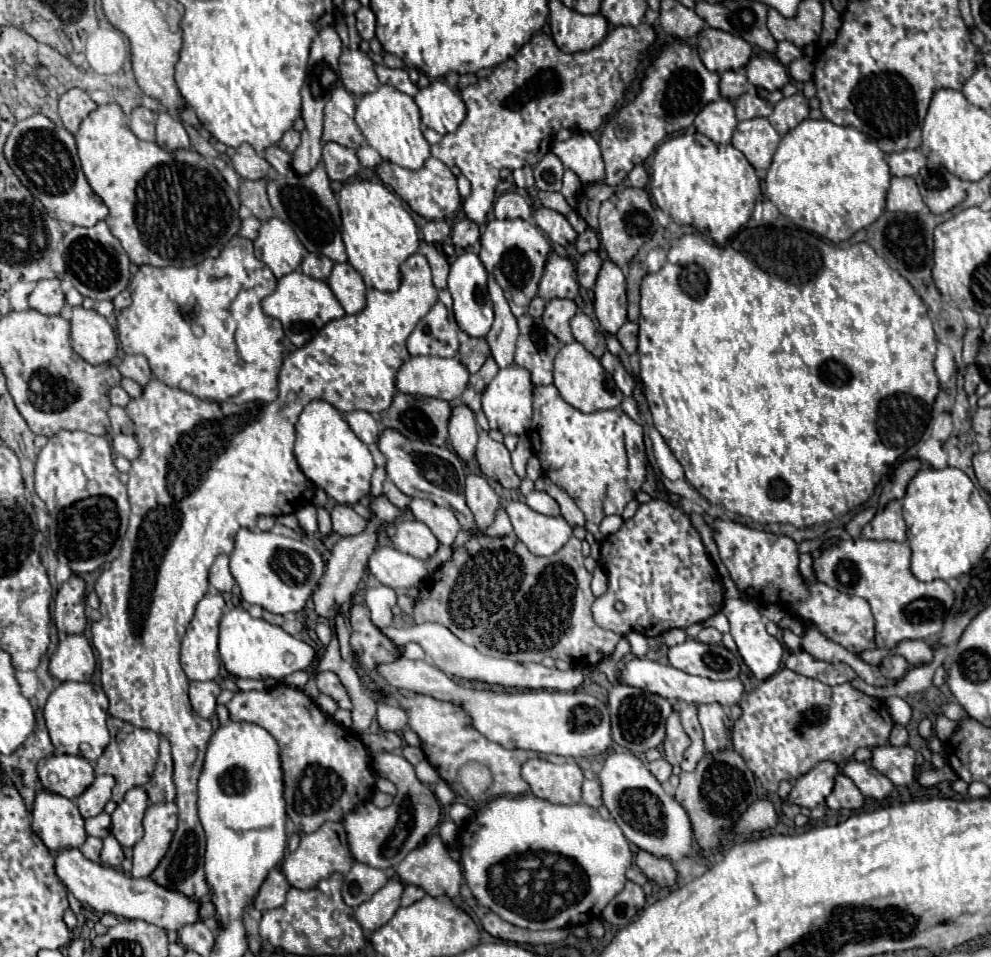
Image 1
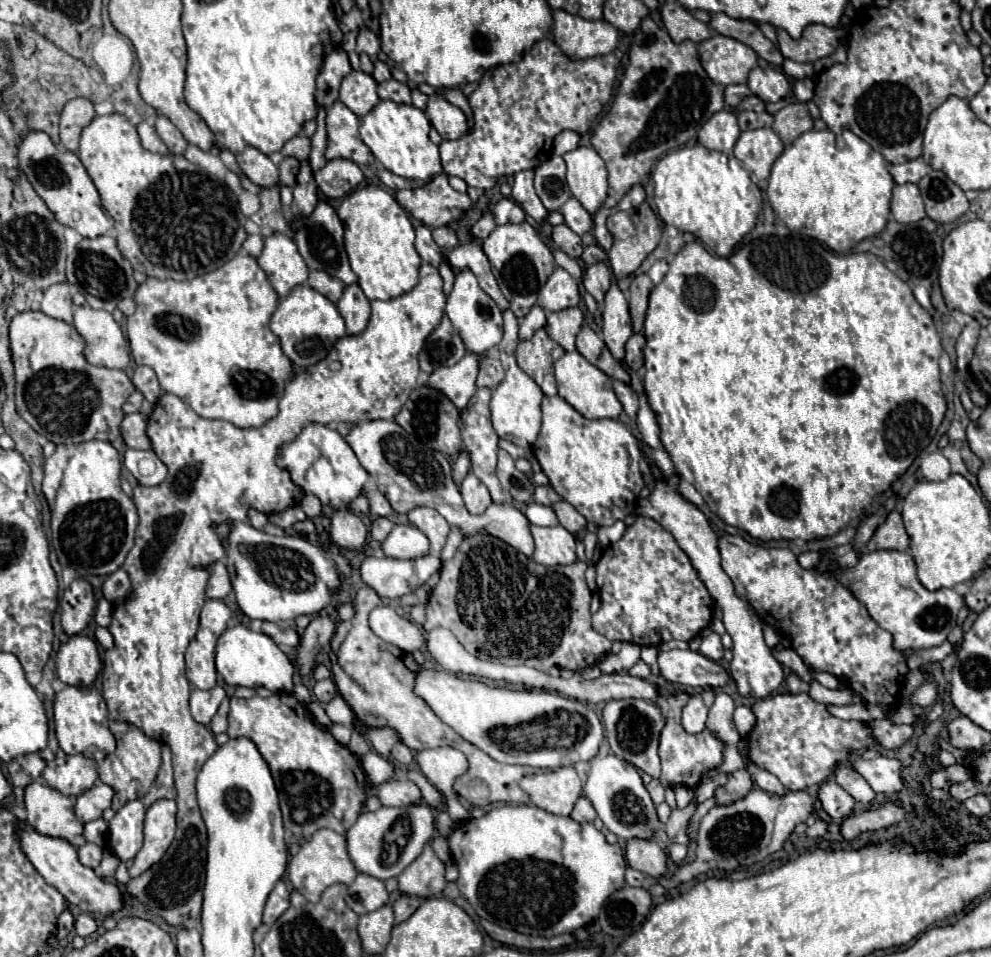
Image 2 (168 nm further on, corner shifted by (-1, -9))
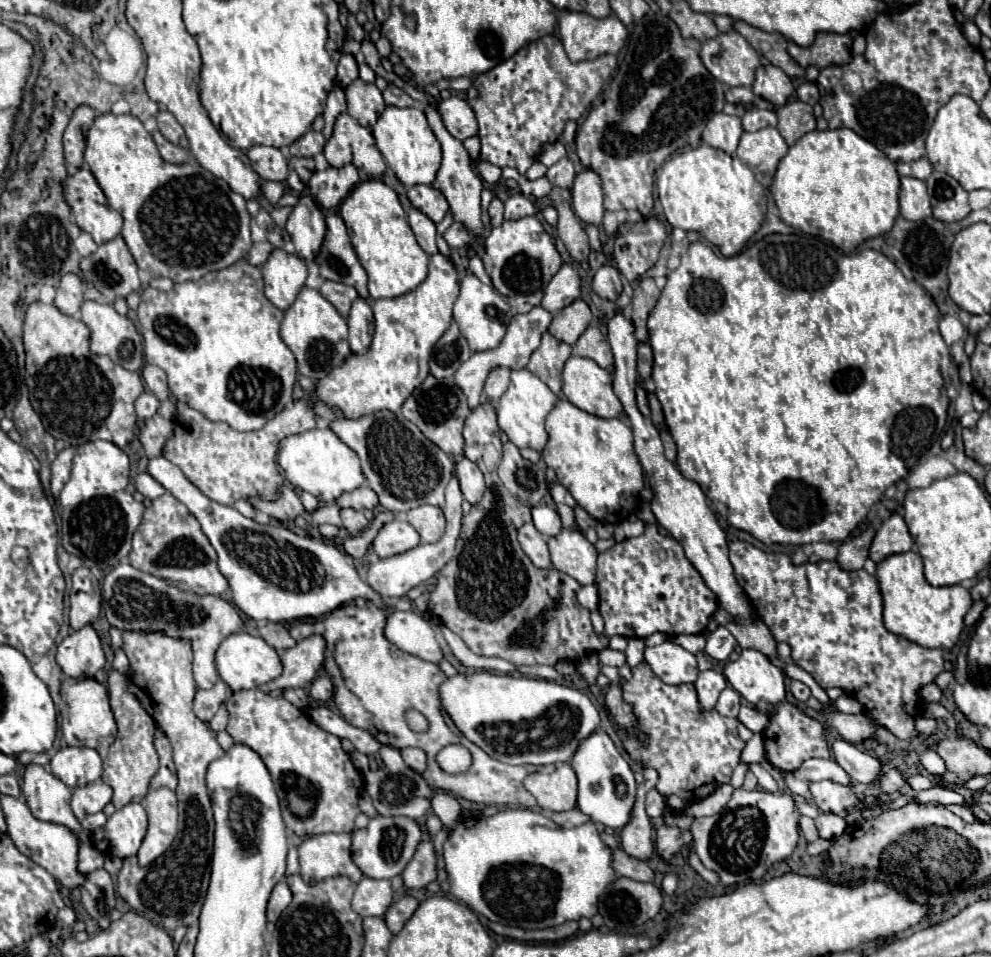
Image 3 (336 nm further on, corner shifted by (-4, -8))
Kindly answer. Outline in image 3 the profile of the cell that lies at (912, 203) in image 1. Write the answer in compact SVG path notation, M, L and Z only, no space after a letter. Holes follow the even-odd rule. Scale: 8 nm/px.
M900 178L900 214L914 222L932 216L926 184L922 180Z

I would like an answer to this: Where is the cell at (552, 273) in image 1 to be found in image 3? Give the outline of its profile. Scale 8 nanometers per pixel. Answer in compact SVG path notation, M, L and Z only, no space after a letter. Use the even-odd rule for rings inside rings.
M562 264L558 274L550 280L550 284L544 290L542 308L554 314L578 298L580 298L580 276L570 264Z

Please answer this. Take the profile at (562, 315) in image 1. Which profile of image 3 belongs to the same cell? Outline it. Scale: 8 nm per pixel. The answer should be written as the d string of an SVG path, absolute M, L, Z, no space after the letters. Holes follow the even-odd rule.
M576 300L574 304L562 308L562 312L554 314L548 332L554 338L558 338L558 340L562 340L562 342L566 342L570 346L574 346L576 340L578 340L578 336L588 328L590 318L592 318L592 314L590 314L588 304L584 300Z

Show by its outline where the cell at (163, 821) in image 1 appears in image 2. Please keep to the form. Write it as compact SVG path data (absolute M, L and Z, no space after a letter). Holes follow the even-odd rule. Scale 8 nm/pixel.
M163 799L155 801L147 813L145 813L145 843L141 851L133 859L133 867L129 869L131 877L141 875L147 871L151 865L155 865L167 847L173 841L175 835L175 801L173 799Z

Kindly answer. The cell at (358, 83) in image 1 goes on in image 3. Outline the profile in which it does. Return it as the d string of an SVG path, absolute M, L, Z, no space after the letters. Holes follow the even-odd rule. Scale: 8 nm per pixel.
M360 78L354 80L350 86L346 86L344 94L348 104L348 114L354 116L366 128L370 128L386 108L382 92L376 88L376 84L364 82Z

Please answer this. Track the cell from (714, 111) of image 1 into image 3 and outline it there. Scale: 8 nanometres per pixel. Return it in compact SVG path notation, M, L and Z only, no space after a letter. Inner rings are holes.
M718 112L708 120L702 132L702 142L712 148L724 150L726 154L734 154L742 132L744 130L738 116L728 116L724 112Z

